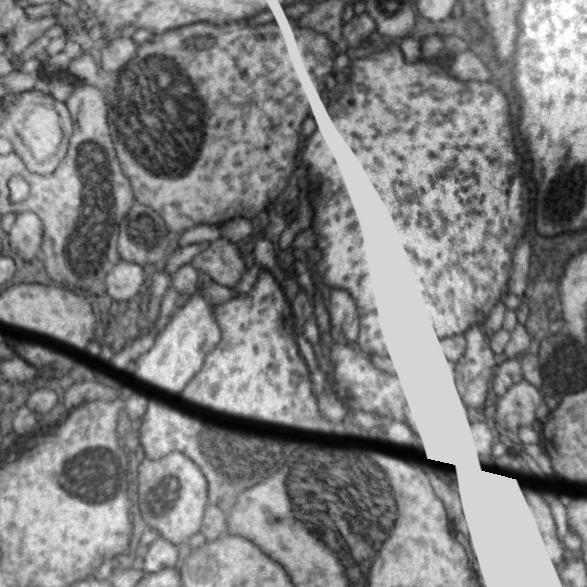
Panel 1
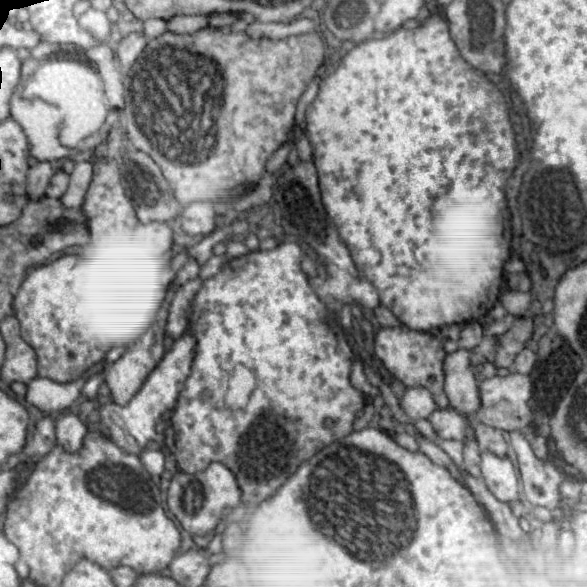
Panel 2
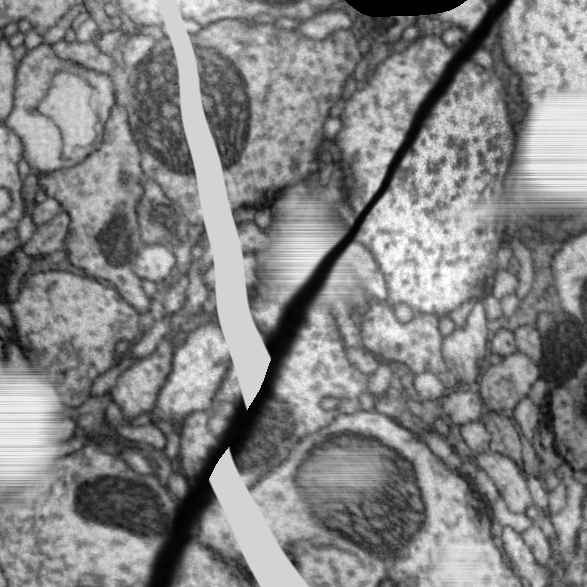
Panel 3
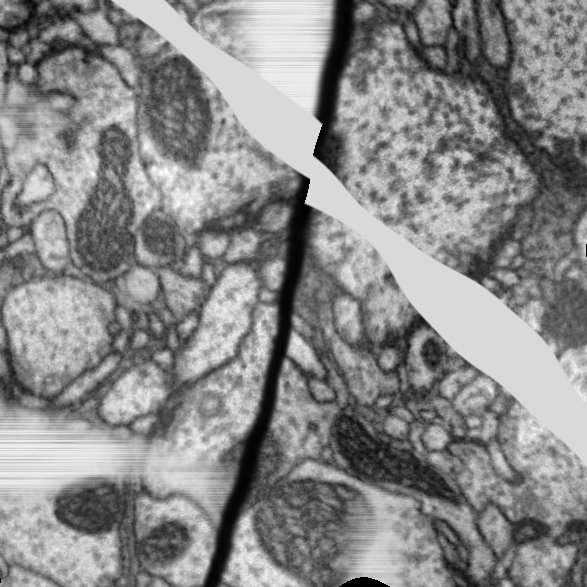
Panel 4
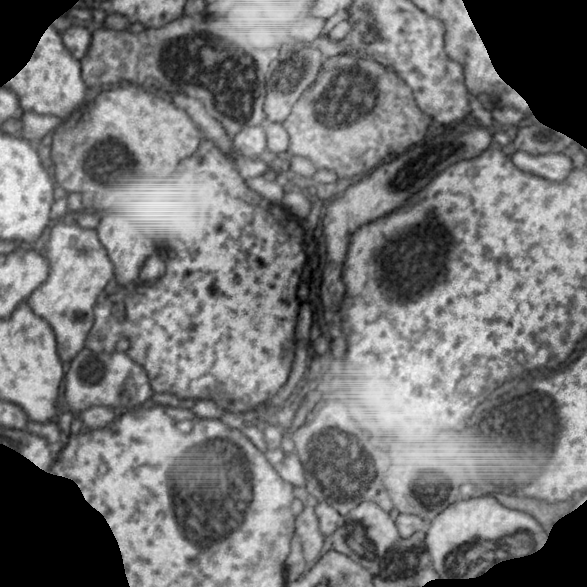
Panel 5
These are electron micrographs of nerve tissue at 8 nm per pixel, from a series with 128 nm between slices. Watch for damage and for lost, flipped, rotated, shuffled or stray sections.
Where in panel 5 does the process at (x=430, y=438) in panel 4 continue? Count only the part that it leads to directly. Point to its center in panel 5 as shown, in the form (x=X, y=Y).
(x=289, y=467)

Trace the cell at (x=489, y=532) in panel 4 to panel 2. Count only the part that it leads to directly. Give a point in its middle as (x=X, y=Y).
(x=498, y=473)

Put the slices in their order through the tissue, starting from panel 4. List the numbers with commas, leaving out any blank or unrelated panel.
4, 1, 3, 2, 5

